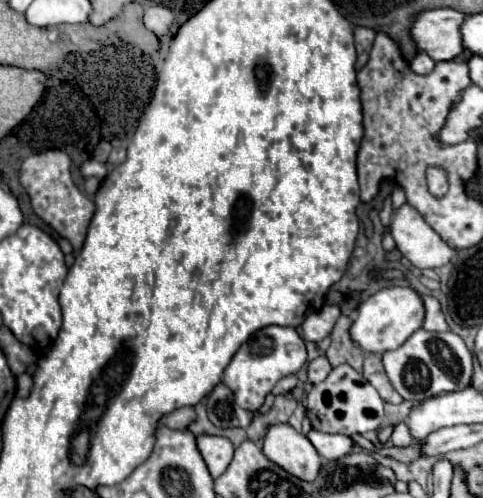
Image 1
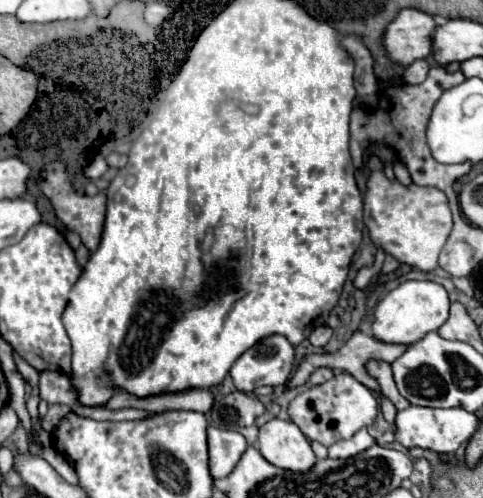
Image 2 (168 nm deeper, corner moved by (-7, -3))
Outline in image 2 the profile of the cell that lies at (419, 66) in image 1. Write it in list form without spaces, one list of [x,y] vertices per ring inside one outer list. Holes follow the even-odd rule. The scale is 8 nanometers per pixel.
[[[415,60],[413,64],[409,64],[403,72],[403,82],[405,84],[421,84],[425,80],[429,72],[429,64],[427,60]]]

